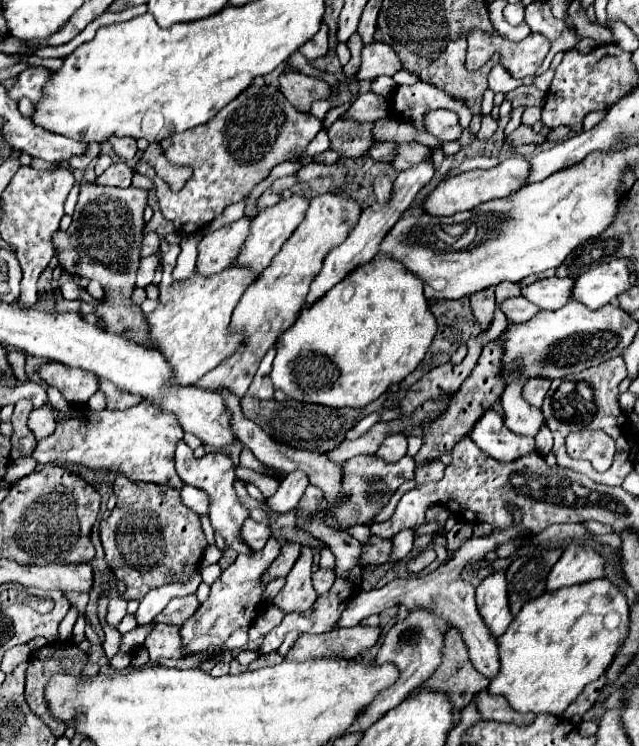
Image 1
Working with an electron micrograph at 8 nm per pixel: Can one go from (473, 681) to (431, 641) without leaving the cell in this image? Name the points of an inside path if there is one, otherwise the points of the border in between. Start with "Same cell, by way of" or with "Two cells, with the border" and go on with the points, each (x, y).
Two cells, with the border (413, 692), (429, 679), (435, 672), (435, 669), (441, 664), (444, 634), (450, 628)

